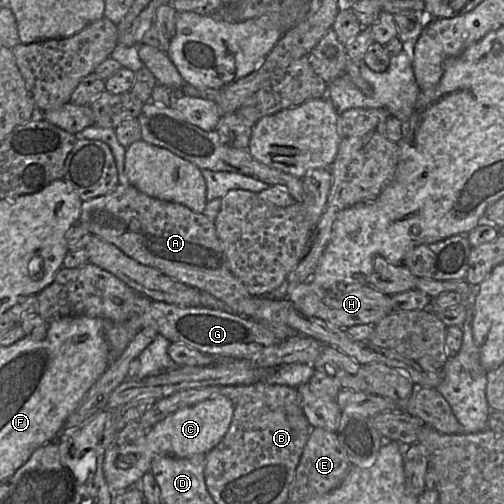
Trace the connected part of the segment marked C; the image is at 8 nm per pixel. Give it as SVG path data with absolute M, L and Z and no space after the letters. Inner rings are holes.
M219 395L167 416L146 431L145 436L133 445L120 447L115 443L111 444L106 449L103 460L103 474L110 490L119 493L138 486L143 475L149 473L151 463L157 455L184 459L209 453L227 433L234 409L235 405L230 399Z

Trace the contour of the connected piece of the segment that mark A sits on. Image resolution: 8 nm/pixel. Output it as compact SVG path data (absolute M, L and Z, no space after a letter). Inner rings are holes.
M119 184L107 195L83 201L77 224L85 227L91 235L115 245L138 263L156 269L178 282L206 292L223 302L252 296L230 271L215 223L203 213L193 212L184 205L150 197L131 184Z

